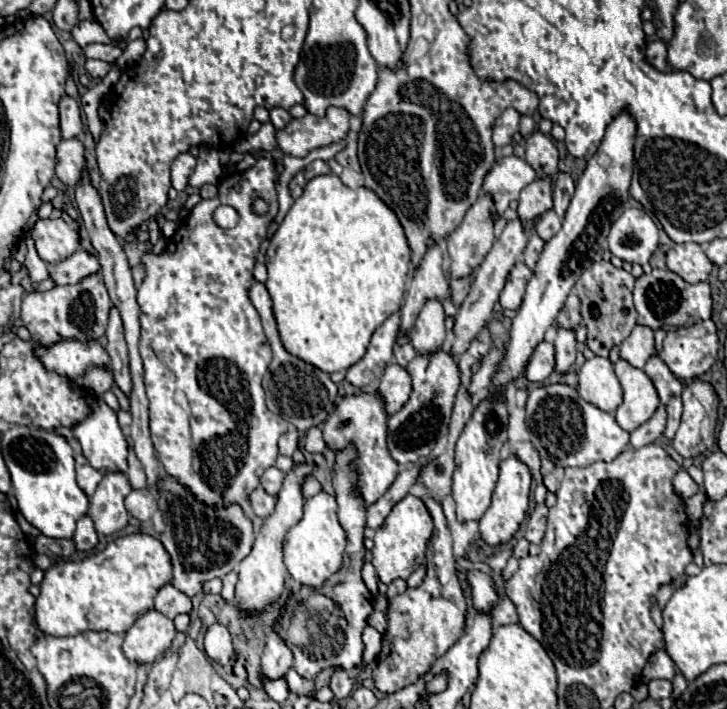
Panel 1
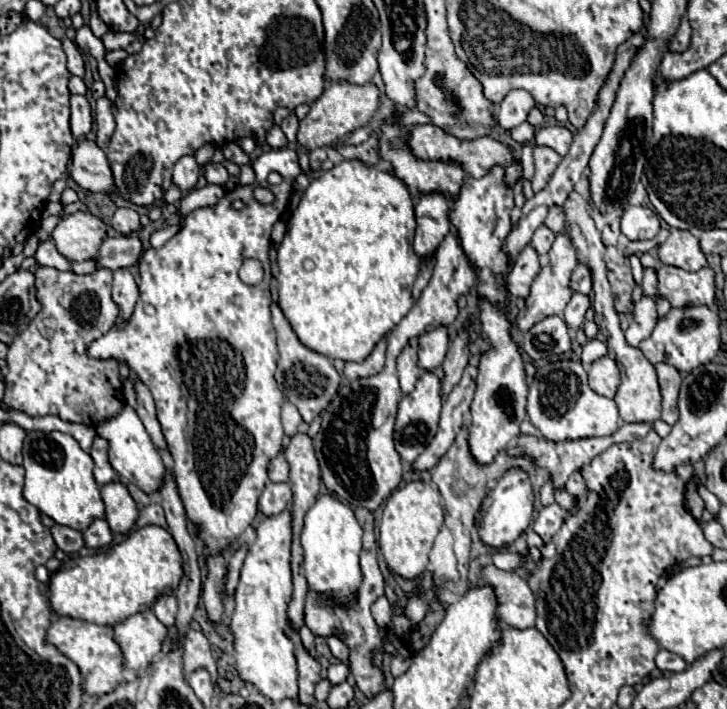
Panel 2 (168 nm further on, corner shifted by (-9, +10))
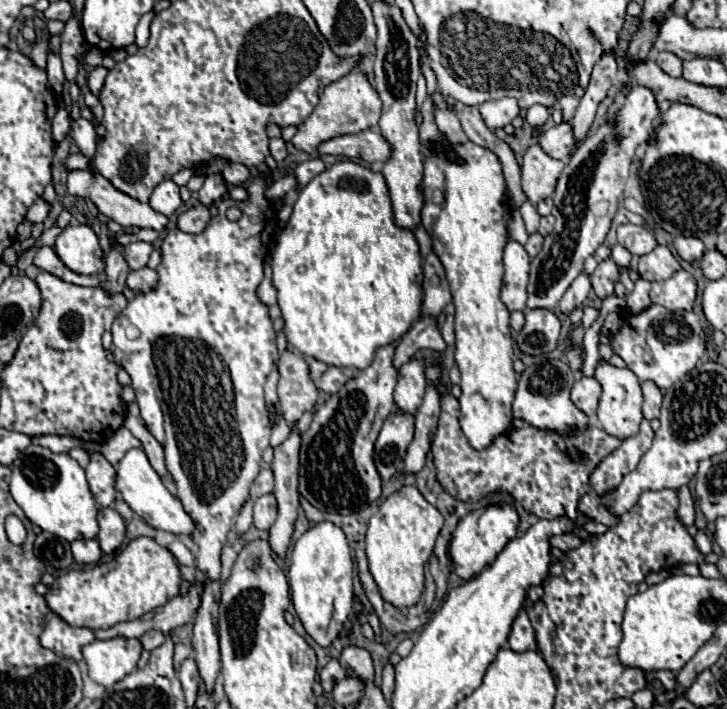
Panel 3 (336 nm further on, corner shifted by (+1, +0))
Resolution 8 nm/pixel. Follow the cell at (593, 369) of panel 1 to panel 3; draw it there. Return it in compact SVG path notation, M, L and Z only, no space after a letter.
M583 376L579 382L575 382L573 390L571 390L571 400L577 408L581 408L587 416L595 416L597 412L597 404L601 398L601 384L597 384L597 378L591 376Z

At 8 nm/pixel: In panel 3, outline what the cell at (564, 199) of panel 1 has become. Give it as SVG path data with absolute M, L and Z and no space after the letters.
M599 360L595 378L599 380L599 384L603 388L603 394L599 400L599 410L597 410L597 418L603 426L603 430L621 440L635 436L639 432L639 424L643 420L643 412L641 412L643 396L641 396L641 384L639 384L637 376L633 376L633 372L629 368L617 368L617 366L609 364L607 360Z

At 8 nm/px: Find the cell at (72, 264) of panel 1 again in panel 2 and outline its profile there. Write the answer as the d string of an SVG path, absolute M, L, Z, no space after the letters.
M117 236L107 238L99 250L97 264L99 268L129 268L139 262L143 252L143 242L137 236Z

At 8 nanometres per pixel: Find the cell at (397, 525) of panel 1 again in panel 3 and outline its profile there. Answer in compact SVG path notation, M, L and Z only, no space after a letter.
M403 486L379 504L379 512L369 520L365 546L369 570L387 602L401 608L413 606L419 600L423 592L423 568L433 552L441 526L441 512L429 504L415 486Z

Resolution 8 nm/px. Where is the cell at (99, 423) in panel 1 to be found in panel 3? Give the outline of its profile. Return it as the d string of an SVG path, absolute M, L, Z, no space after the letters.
M131 448L117 466L117 478L115 488L121 494L121 498L129 504L129 508L139 514L147 524L153 528L171 532L171 534L191 534L195 524L189 518L189 514L183 510L183 504L163 486L157 472L151 468L145 452L141 448Z

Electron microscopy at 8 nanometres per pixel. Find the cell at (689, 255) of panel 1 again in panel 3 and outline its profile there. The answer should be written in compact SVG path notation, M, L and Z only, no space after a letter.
M657 246L651 254L645 254L639 258L639 274L649 282L661 280L661 278L665 280L679 270L681 270L681 264L667 246Z

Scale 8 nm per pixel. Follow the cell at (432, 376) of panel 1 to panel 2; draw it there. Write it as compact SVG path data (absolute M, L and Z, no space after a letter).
M423 372L417 380L417 386L413 392L405 394L399 402L399 412L395 420L395 450L399 452L401 460L407 464L413 464L417 456L427 448L431 438L437 434L439 428L439 414L441 414L443 398L441 398L441 372Z

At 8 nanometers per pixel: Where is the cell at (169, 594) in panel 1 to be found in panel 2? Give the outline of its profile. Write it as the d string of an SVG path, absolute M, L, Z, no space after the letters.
M163 596L153 604L153 612L159 618L161 624L171 628L175 624L175 614L177 614L177 602L175 596Z

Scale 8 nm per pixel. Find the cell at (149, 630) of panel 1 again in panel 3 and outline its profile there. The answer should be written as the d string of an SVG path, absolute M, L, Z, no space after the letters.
M117 636L113 640L95 640L85 646L83 658L91 680L109 688L137 668L141 652L143 648L139 640L125 640L123 636Z

